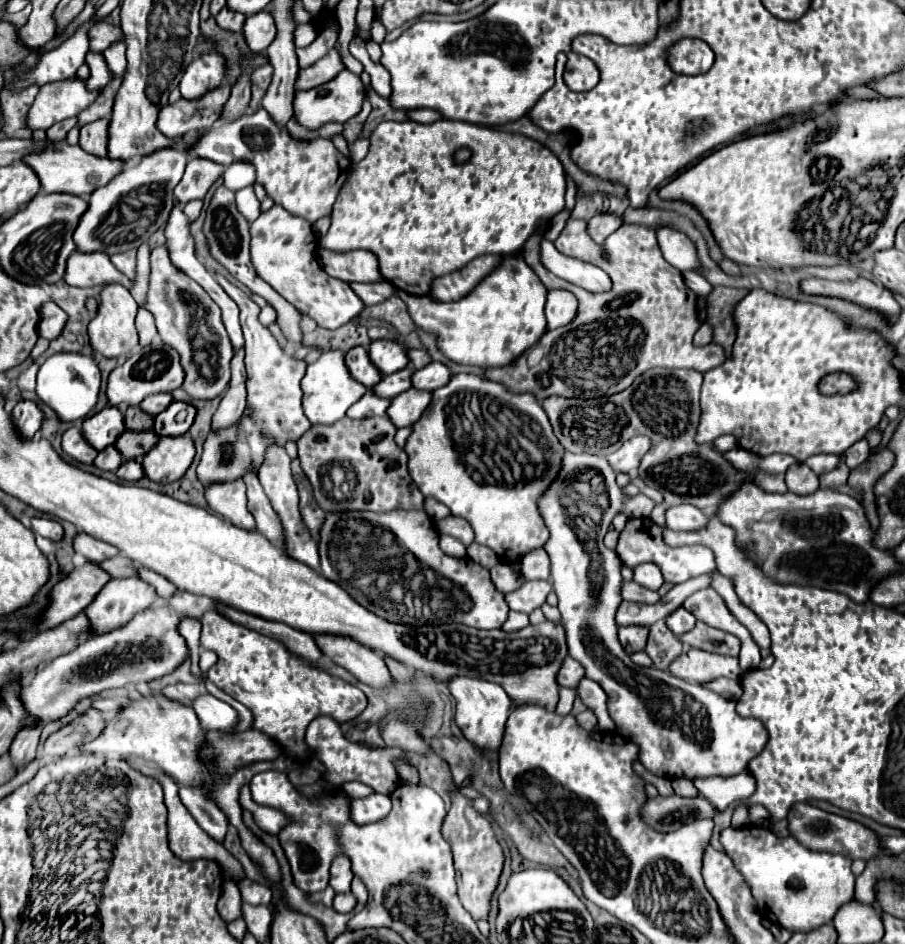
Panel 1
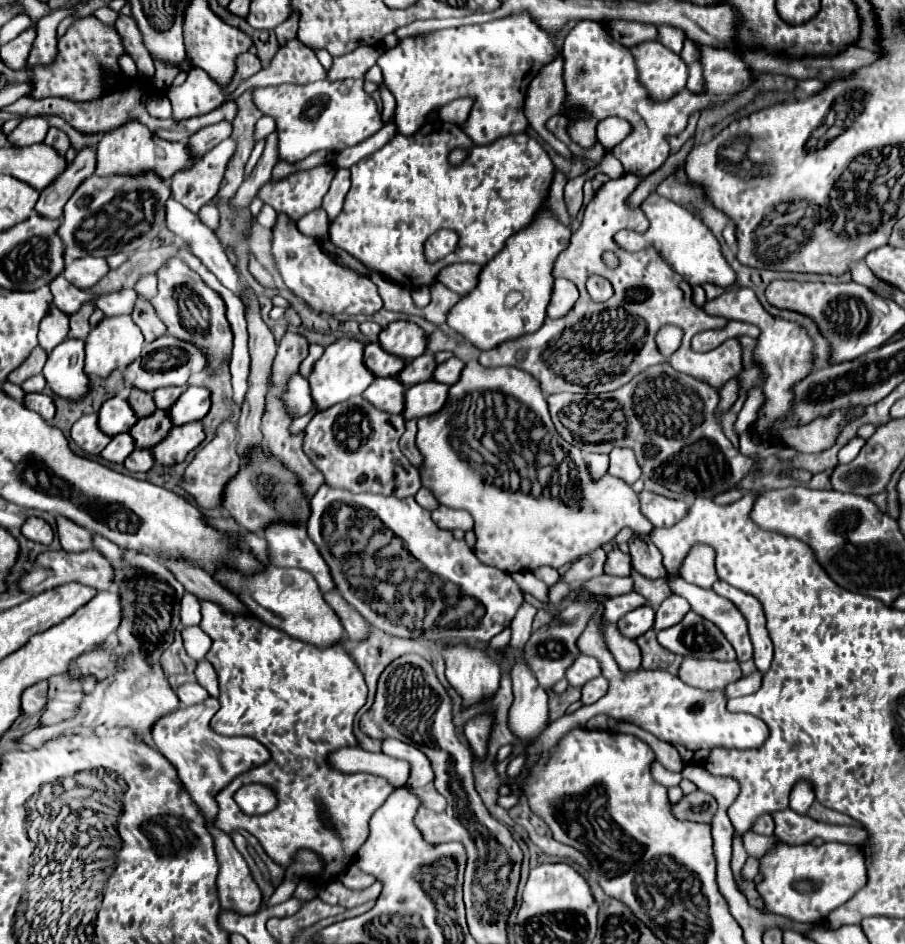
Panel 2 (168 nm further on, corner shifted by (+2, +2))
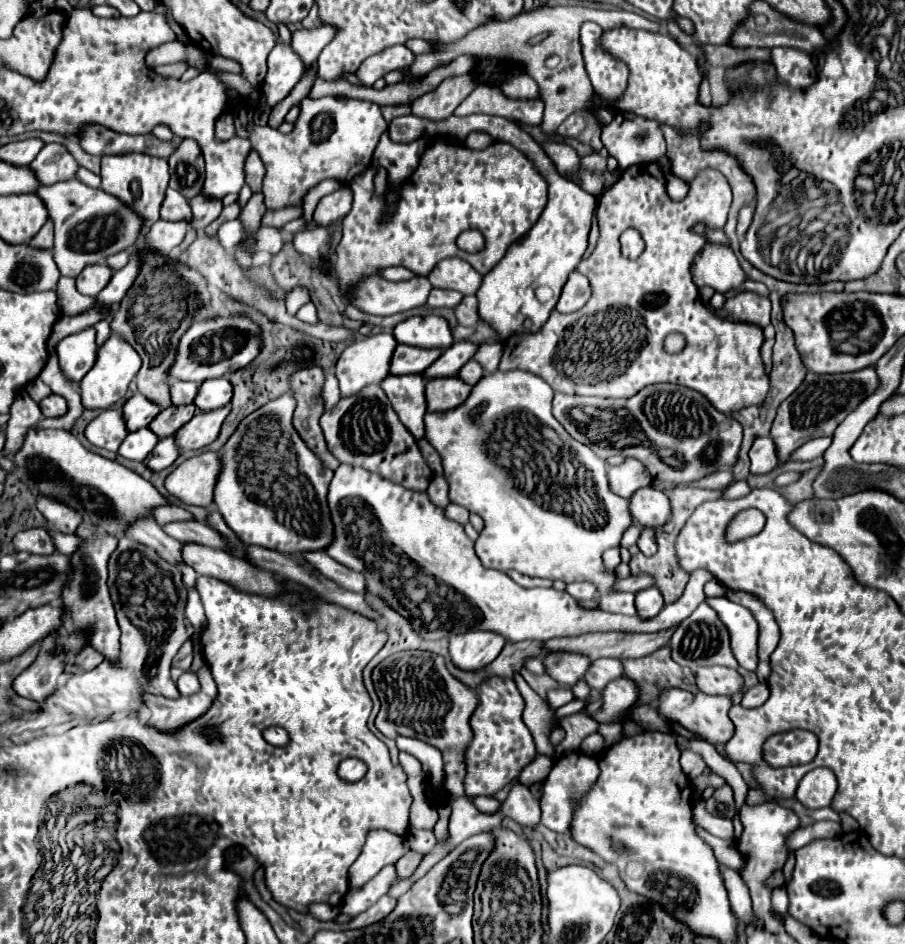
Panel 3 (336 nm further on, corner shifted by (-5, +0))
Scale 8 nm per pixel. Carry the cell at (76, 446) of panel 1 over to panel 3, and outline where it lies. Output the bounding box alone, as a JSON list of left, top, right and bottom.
[86,409,128,451]

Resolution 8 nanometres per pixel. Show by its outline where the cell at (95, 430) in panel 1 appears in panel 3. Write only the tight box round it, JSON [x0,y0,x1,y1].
[124,393,162,431]

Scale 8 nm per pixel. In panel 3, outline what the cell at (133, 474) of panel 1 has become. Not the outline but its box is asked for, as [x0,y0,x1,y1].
[146,437,180,471]

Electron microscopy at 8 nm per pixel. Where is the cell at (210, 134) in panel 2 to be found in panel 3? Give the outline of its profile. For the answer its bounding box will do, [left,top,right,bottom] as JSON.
[168,139,204,199]

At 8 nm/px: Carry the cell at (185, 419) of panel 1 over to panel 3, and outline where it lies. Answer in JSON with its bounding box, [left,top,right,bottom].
[194,377,232,411]

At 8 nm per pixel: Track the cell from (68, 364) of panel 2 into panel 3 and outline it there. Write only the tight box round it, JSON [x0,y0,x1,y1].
[58,327,96,383]

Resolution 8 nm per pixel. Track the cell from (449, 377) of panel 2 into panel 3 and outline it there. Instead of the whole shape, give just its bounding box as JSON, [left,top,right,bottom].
[458,361,484,385]

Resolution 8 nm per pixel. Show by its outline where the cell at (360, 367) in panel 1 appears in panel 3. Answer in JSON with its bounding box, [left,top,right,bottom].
[392,345,442,373]

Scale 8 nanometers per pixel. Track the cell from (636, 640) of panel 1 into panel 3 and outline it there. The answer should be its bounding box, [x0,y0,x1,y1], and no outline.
[636,587,664,619]

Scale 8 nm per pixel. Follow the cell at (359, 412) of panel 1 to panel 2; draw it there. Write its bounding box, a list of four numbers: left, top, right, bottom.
[363,377,405,413]

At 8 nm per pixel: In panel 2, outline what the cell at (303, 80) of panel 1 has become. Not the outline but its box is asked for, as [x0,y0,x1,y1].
[327,45,383,81]

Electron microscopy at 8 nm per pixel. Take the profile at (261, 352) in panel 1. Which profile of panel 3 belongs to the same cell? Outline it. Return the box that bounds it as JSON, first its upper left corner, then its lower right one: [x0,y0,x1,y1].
[160,189,192,221]

